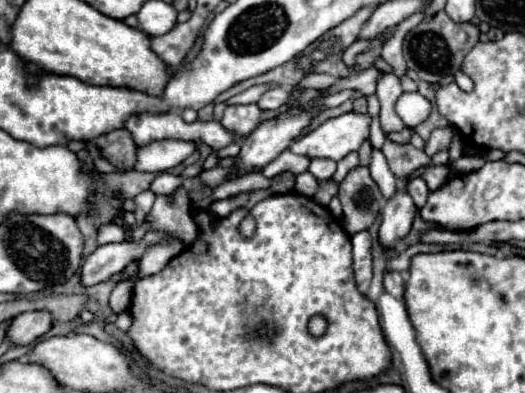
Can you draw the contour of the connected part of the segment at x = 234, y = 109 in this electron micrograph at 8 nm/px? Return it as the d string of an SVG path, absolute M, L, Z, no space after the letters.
M228 105L222 117L222 125L226 131L246 137L256 125L260 125L262 109L258 105Z

